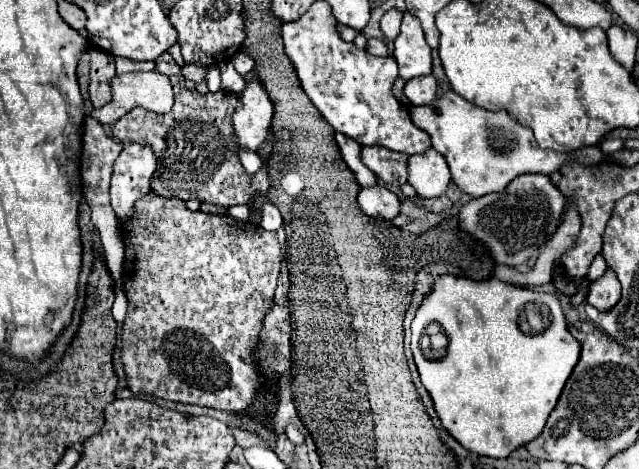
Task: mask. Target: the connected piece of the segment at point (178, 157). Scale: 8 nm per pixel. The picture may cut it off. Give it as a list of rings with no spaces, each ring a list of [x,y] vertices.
[[[162,54],[156,60],[156,70],[168,74],[170,84],[174,88],[176,102],[168,114],[152,114],[148,110],[134,108],[124,118],[114,124],[114,136],[122,142],[144,142],[154,148],[158,158],[158,168],[152,176],[150,188],[154,194],[164,198],[180,198],[190,200],[196,198],[208,204],[234,206],[234,204],[250,204],[256,194],[266,194],[268,180],[268,158],[274,148],[272,142],[260,146],[260,158],[264,168],[256,174],[248,174],[238,158],[238,144],[232,128],[232,114],[236,110],[238,98],[232,92],[218,90],[216,94],[198,94],[196,90],[188,90],[184,84],[184,76],[170,54]]]

